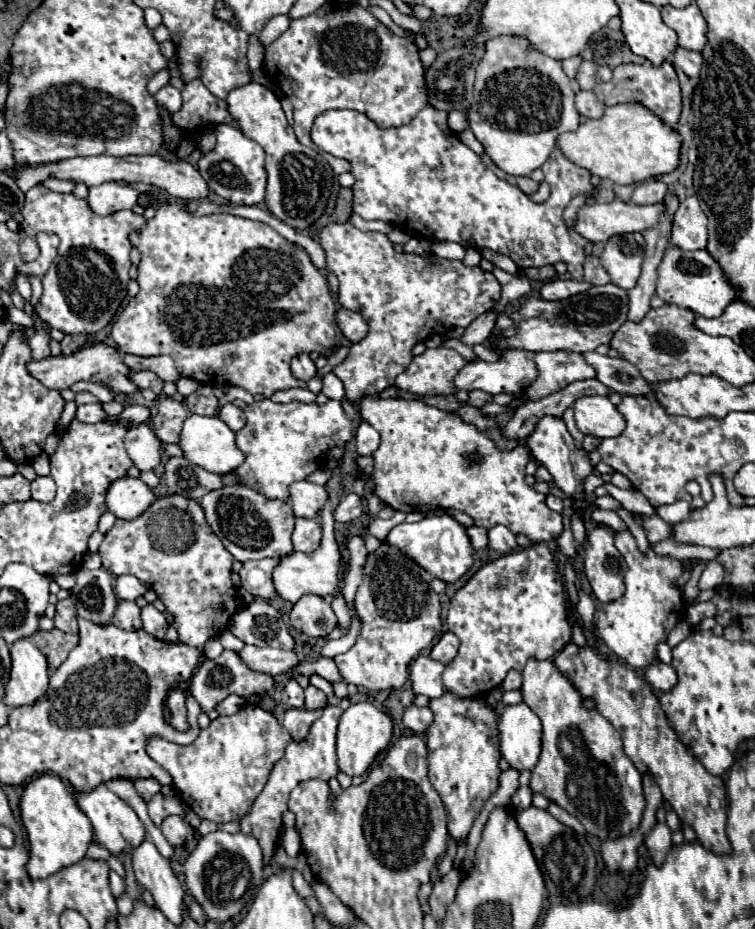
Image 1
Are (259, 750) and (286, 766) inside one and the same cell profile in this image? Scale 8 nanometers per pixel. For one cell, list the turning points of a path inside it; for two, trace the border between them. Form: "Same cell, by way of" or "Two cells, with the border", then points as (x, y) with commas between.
Two cells, with the border (238, 822), (250, 811), (256, 798), (264, 789), (274, 764), (284, 756), (286, 746), (292, 740)

